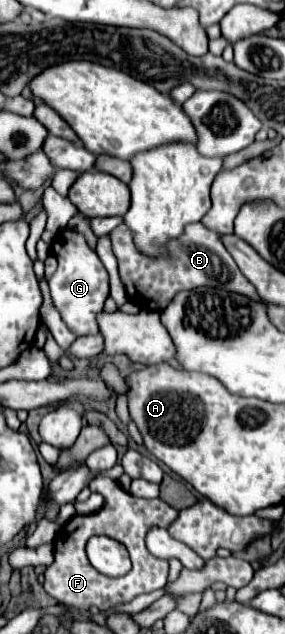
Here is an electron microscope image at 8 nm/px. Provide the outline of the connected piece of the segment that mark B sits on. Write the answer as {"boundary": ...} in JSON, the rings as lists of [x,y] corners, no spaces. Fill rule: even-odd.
{"boundary":[[[121,224],[117,228],[117,234],[111,234],[113,254],[119,260],[119,274],[125,286],[125,292],[131,302],[141,304],[147,310],[161,312],[177,292],[193,290],[199,286],[211,286],[211,288],[225,288],[229,292],[239,292],[245,296],[255,296],[255,288],[245,280],[245,276],[239,272],[233,256],[225,248],[221,236],[209,228],[199,224],[189,224],[185,228],[185,234],[171,244],[171,256],[167,260],[147,260],[147,256],[139,256],[135,252],[135,244],[131,244],[131,232],[127,232],[127,226]]]}

